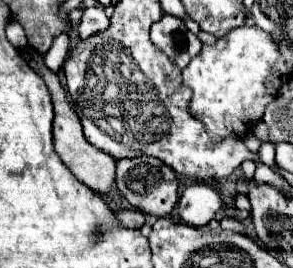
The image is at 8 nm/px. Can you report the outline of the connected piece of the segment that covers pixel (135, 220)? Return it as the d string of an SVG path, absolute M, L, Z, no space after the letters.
M134 209L116 211L116 217L118 217L118 221L122 221L122 225L126 225L126 229L138 229L144 225L144 215Z

